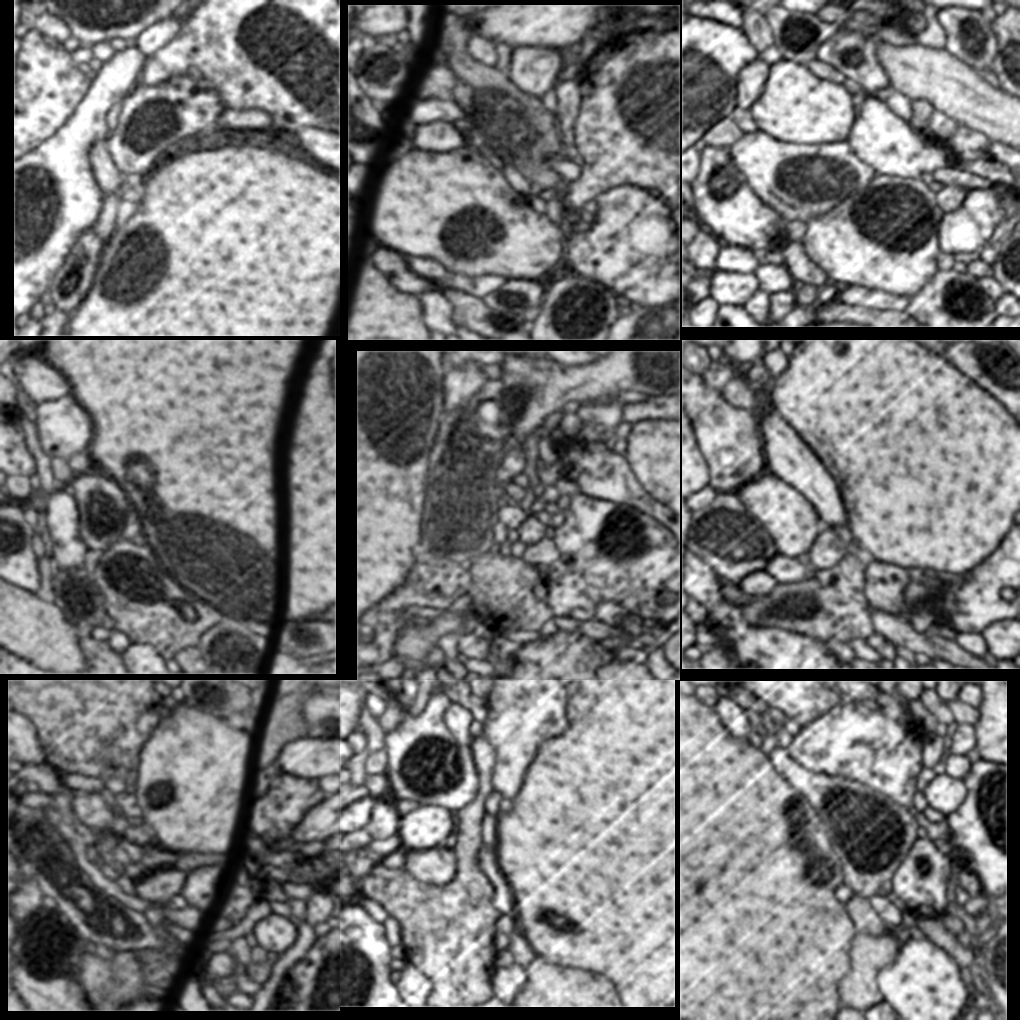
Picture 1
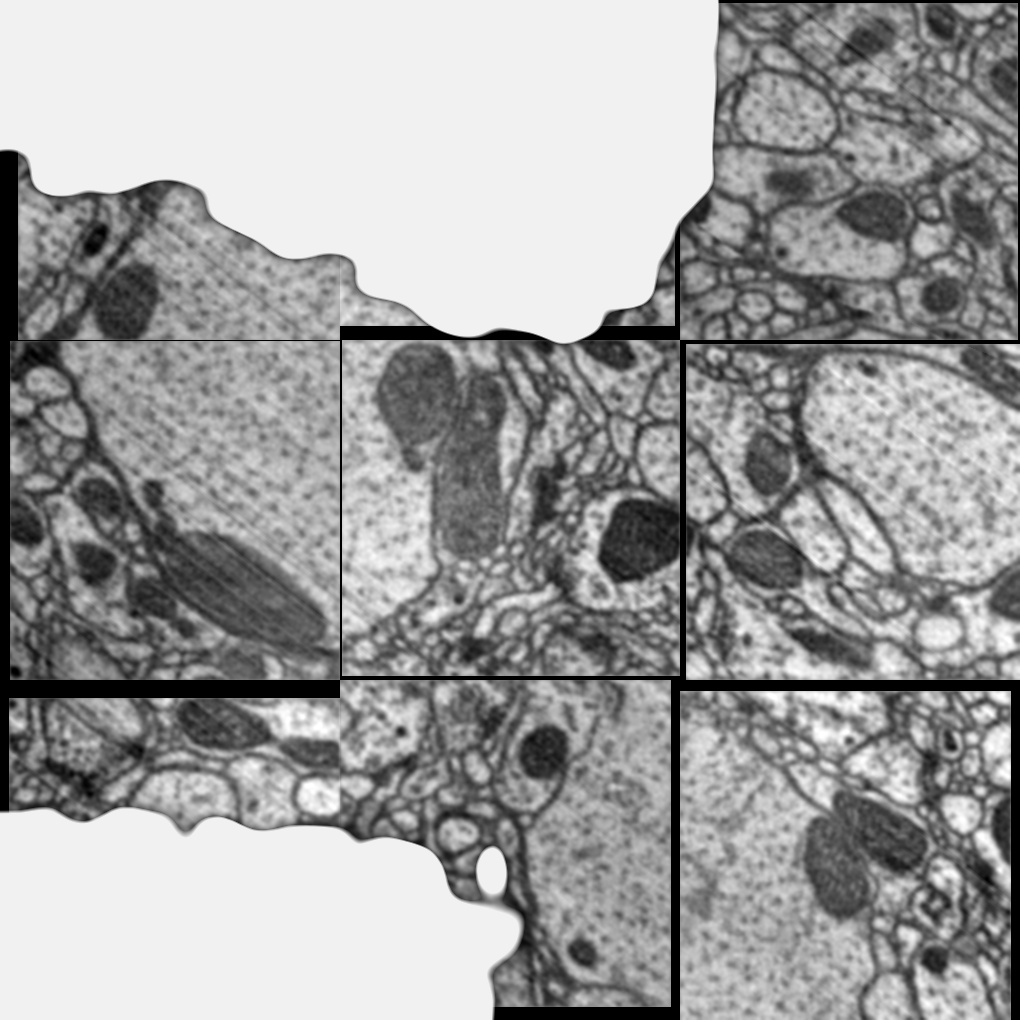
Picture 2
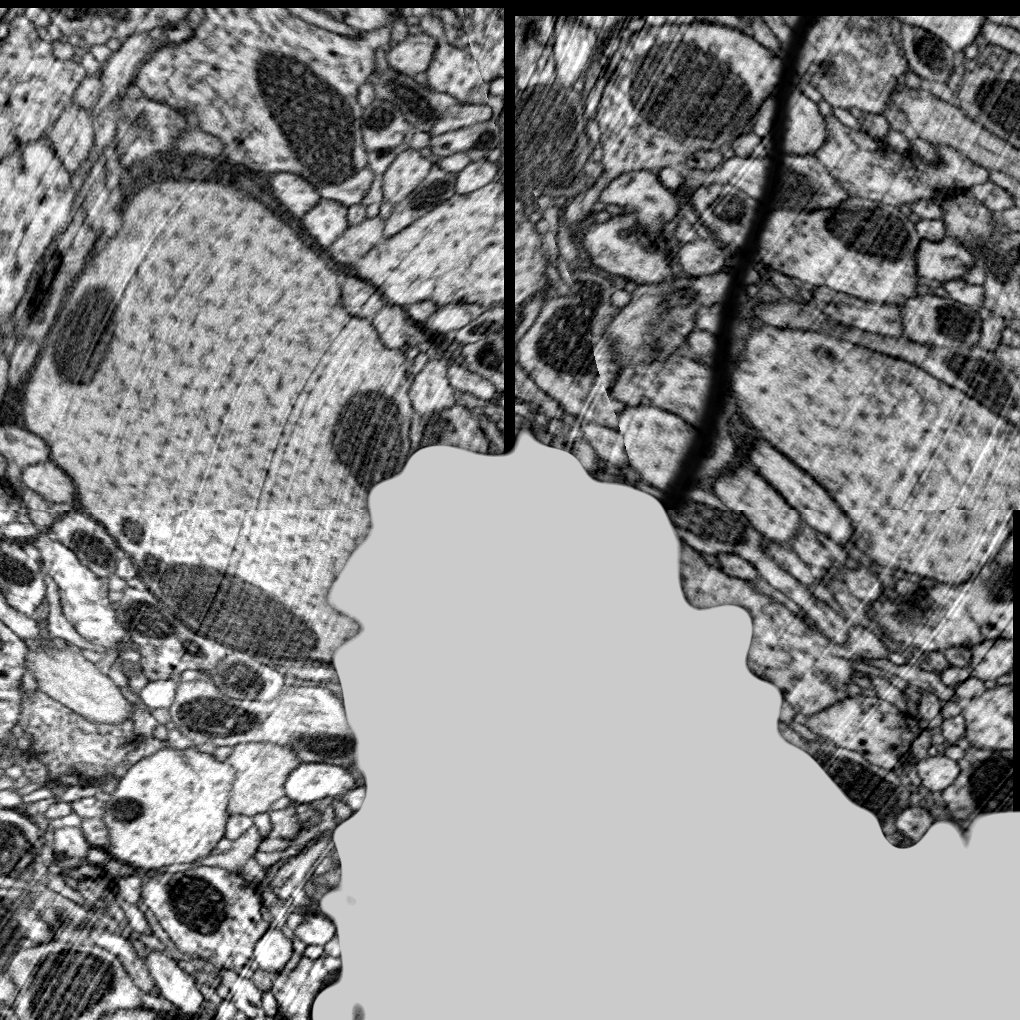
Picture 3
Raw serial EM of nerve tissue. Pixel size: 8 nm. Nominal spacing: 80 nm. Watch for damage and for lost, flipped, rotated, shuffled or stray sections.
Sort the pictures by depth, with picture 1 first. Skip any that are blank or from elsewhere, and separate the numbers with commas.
1, 3, 2

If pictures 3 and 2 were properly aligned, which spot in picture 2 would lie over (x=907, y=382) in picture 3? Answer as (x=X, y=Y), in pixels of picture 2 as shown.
(x=933, y=382)

